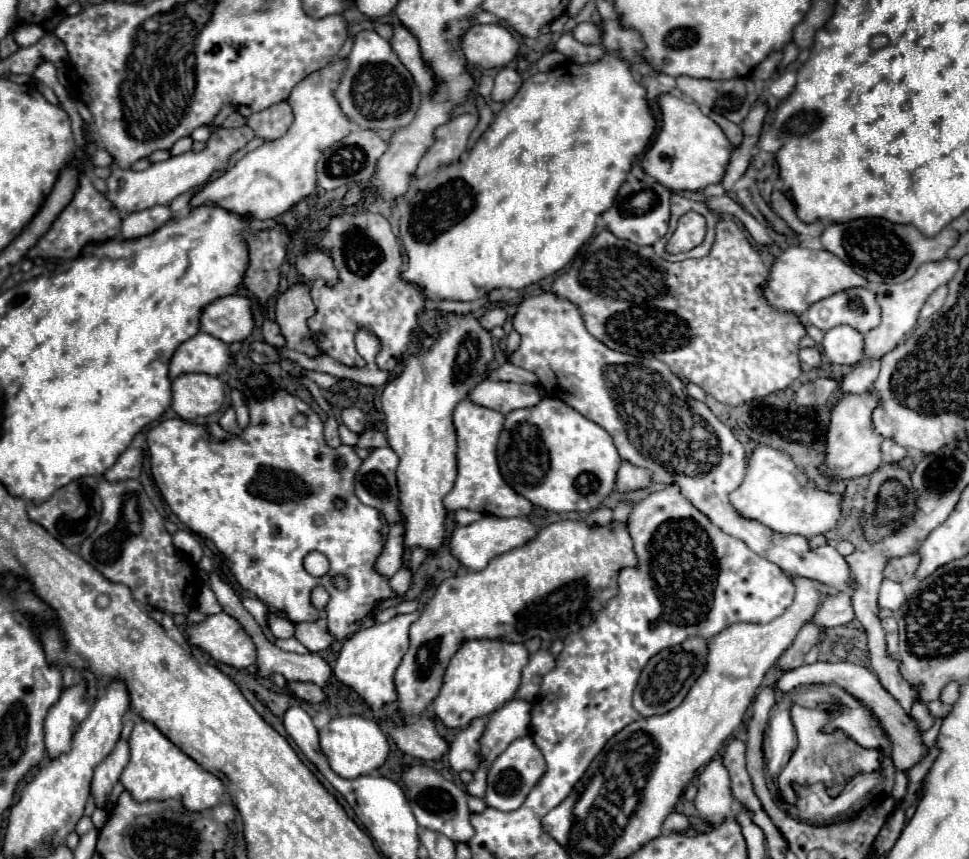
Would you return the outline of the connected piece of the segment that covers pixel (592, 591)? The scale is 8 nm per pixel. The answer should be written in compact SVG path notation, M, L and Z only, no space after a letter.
M559 520L543 528L535 542L529 542L519 550L511 550L507 554L501 554L499 558L493 558L485 570L467 572L443 580L437 586L433 598L423 608L419 620L411 624L411 646L395 672L399 710L405 716L419 716L431 704L435 694L439 694L441 690L443 672L451 656L465 640L489 638L511 644L525 644L531 638L541 638L541 642L553 642L563 640L571 632L589 626L595 620L595 614L607 606L609 598L617 596L619 570L629 566L639 566L639 560L633 550L633 540L627 522L589 526L583 520Z

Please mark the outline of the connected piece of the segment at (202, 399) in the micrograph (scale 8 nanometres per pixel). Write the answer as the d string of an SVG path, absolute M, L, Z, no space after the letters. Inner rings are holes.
M181 374L173 380L171 392L171 408L183 420L193 420L219 412L225 400L222 380L211 374Z

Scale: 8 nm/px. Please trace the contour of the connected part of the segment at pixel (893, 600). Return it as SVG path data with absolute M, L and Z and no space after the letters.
M887 580L887 592L879 594L879 608L897 612L903 602L905 602L905 592L903 592L901 584Z

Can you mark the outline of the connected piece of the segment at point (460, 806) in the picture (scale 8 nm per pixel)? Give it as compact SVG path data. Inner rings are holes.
M405 764L401 778L409 790L409 804L421 828L437 830L451 838L453 842L467 842L473 836L473 826L469 824L469 808L467 808L467 792L457 784L445 780L441 772L427 764Z

